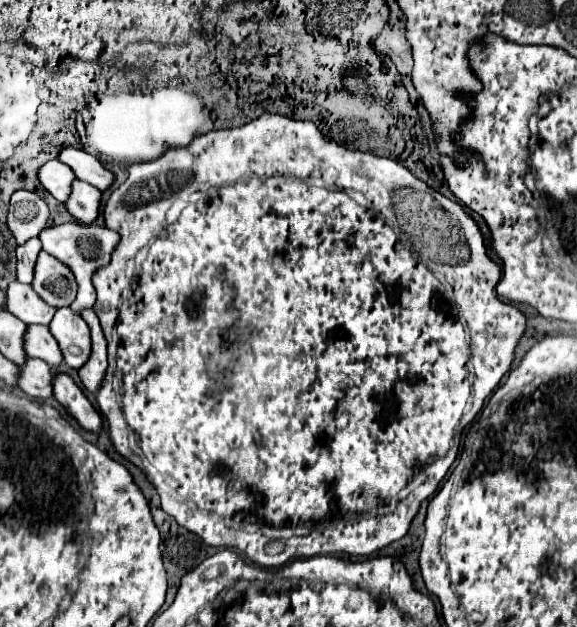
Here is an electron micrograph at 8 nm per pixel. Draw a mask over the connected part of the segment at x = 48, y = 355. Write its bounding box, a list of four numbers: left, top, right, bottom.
[26,325,64,365]

